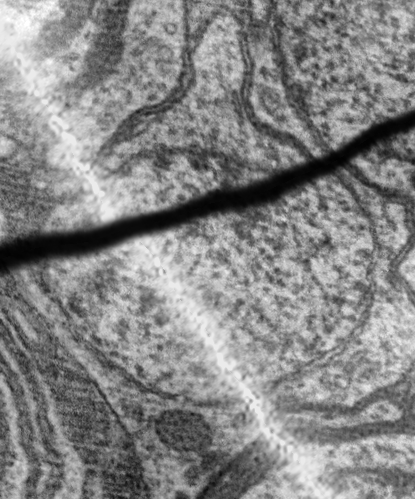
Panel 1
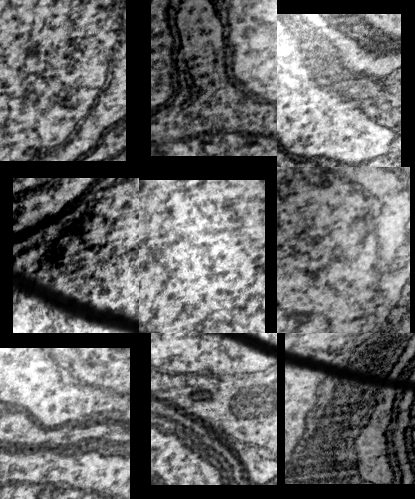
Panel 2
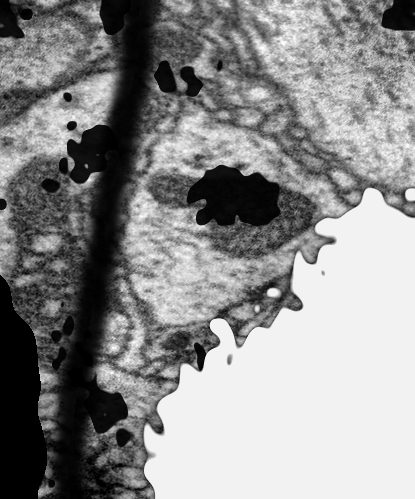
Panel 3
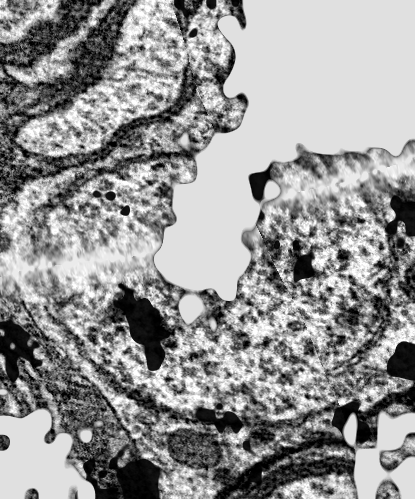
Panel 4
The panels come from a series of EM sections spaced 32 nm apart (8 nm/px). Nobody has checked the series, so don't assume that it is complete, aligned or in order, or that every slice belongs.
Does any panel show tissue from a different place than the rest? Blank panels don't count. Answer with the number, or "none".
3

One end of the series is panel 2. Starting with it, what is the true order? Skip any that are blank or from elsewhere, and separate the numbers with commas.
2, 4, 1

